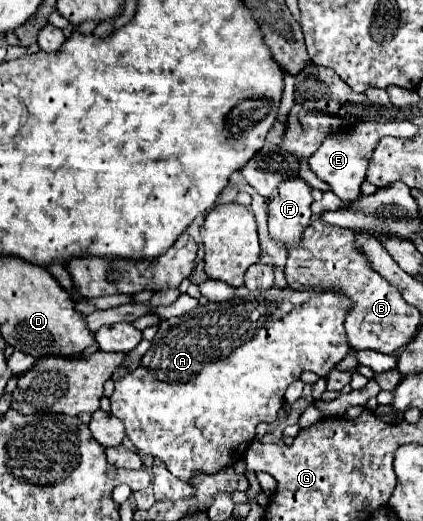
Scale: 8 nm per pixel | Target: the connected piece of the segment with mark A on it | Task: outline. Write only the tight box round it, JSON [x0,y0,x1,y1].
[111,286,353,482]

